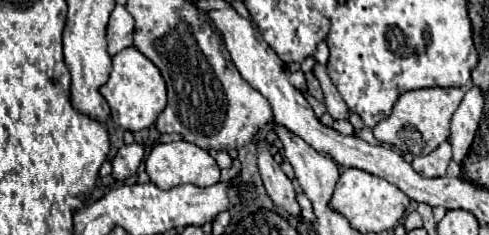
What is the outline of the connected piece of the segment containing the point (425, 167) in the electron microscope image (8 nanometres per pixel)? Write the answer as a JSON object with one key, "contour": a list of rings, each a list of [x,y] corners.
{"contour":[[[443,142],[433,152],[415,156],[411,164],[413,164],[415,172],[421,172],[421,176],[425,176],[425,178],[439,178],[439,176],[447,174],[449,160],[451,160],[451,144]]]}

